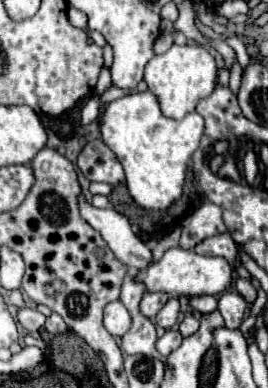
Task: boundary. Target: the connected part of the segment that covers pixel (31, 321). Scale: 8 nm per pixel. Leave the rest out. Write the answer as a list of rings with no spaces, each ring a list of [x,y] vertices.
[[[22,308],[18,312],[18,322],[22,324],[22,328],[28,332],[28,334],[34,334],[38,332],[40,328],[44,328],[44,314],[40,314],[38,310],[30,310],[30,308]]]

